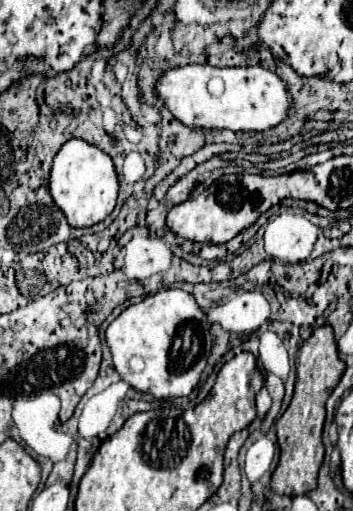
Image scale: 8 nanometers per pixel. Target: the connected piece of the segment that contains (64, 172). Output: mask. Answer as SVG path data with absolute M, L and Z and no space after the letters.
M68 140L52 162L50 194L58 208L66 214L68 224L74 228L90 228L98 222L104 222L116 206L118 188L120 182L112 158L98 146L88 144L84 140Z

